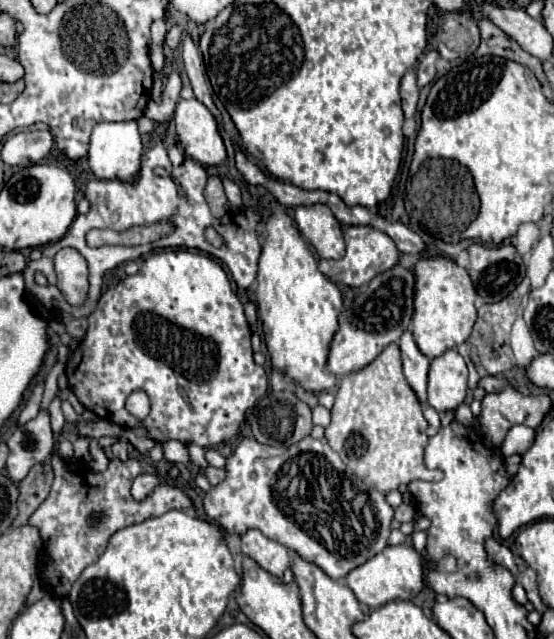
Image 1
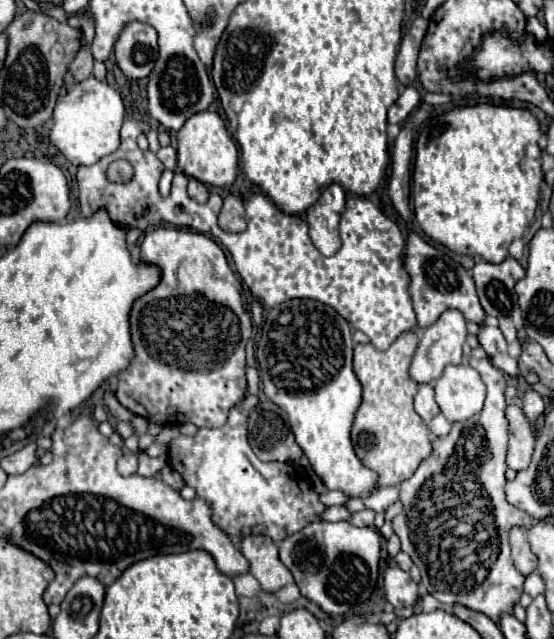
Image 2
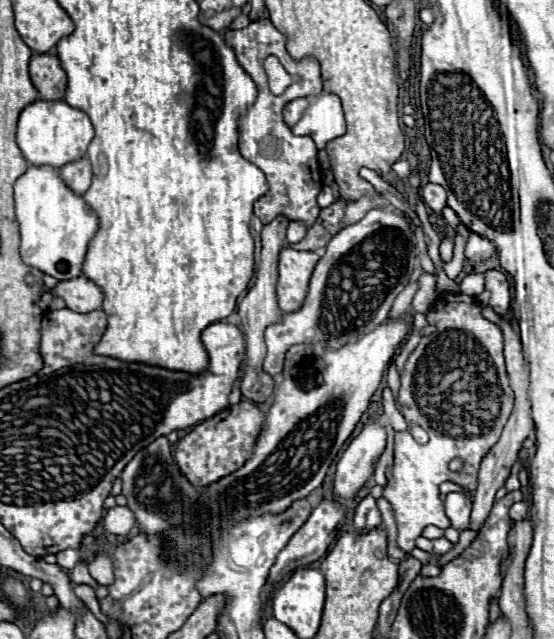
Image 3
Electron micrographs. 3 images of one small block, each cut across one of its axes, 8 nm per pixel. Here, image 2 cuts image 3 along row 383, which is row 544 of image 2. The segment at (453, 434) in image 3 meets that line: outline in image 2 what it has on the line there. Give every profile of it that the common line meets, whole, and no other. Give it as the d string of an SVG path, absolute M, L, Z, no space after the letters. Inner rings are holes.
M482 346L470 352L470 366L480 374L486 384L486 402L478 416L466 422L452 422L452 430L446 436L440 436L432 442L434 454L424 460L418 470L400 484L400 500L404 502L404 512L392 520L394 532L402 542L402 550L412 558L412 562L420 568L422 584L426 590L442 604L454 606L462 604L474 612L482 612L494 622L500 622L502 614L512 614L514 604L520 602L524 576L514 568L508 546L508 532L512 526L530 526L532 518L510 506L504 498L504 482L506 482L506 442L508 442L508 422L504 416L506 400L504 374L488 360L488 354ZM466 440L484 440L484 454L480 456L482 446L466 446Z

